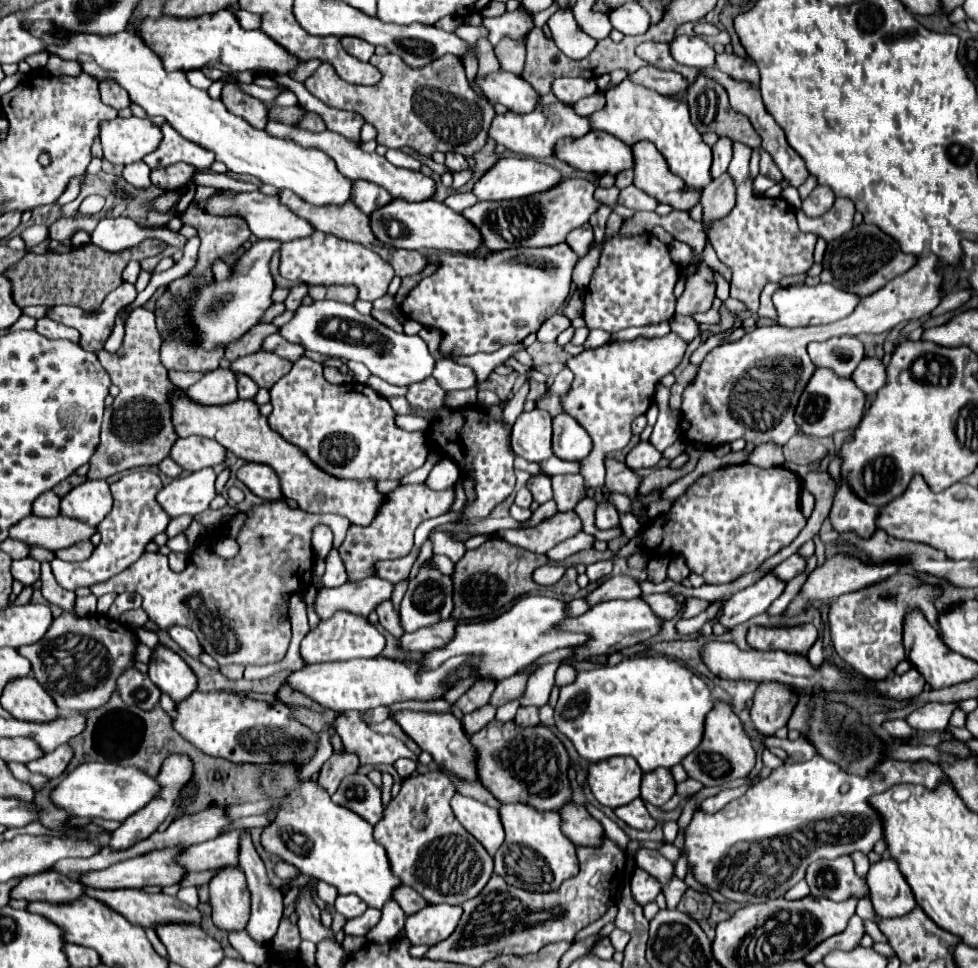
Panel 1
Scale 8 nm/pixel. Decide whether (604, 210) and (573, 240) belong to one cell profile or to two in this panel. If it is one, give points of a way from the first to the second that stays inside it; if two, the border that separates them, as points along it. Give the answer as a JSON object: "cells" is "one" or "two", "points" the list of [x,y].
{"cells":"two","points":[[588,223],[592,226],[594,235],[593,244],[591,245],[589,250]]}

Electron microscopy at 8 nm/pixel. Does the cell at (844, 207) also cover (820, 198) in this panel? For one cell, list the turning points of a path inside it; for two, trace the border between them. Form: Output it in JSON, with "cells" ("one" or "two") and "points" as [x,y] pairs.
{"cells":"two","points":[[801,209],[810,218],[820,217],[832,208],[837,197]]}

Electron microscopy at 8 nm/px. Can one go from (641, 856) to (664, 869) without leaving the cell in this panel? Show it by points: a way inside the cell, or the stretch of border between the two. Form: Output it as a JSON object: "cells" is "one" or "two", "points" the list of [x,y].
{"cells":"one","points":[[651,869]]}

